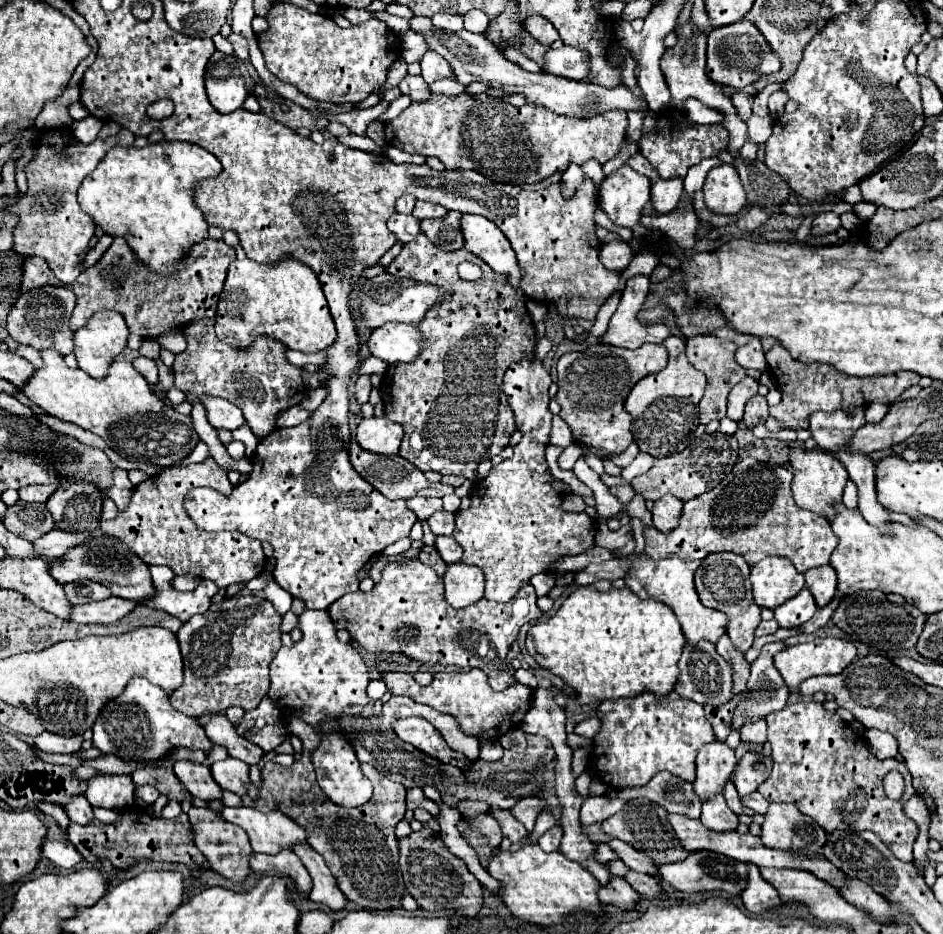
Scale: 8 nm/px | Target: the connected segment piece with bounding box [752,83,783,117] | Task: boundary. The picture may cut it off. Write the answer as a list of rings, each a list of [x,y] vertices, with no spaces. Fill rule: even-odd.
[[[774,83],[771,84],[771,86],[766,86],[762,92],[756,94],[754,96],[754,103],[752,107],[753,113],[762,117],[768,115],[768,98],[773,92],[781,89],[782,87],[783,84]]]

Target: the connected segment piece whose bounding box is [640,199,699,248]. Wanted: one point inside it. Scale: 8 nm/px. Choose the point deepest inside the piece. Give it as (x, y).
(681, 225)

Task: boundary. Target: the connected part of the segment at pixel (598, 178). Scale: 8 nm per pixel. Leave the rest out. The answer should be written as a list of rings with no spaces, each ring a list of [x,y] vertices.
[[[590,160],[588,164],[584,164],[584,166],[582,166],[582,170],[584,170],[584,172],[586,172],[586,176],[594,182],[594,186],[600,186],[600,184],[602,184],[602,180],[604,180],[602,164],[598,164],[598,166],[596,166],[596,162],[594,162],[594,160]]]

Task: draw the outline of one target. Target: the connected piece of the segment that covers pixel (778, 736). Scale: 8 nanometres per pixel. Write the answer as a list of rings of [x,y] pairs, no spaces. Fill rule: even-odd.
[[[798,702],[776,714],[766,716],[768,742],[772,746],[772,774],[758,786],[768,802],[792,802],[826,832],[834,830],[870,830],[902,862],[912,862],[912,844],[918,826],[904,814],[904,804],[914,796],[912,776],[904,762],[896,758],[878,760],[866,744],[866,738],[850,728],[836,712],[828,712],[818,702]],[[890,770],[900,770],[906,788],[900,800],[886,798],[882,778]]]

